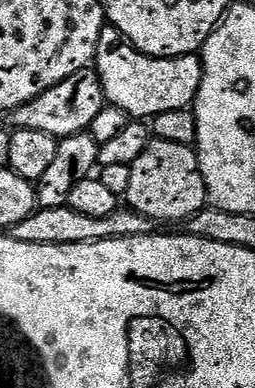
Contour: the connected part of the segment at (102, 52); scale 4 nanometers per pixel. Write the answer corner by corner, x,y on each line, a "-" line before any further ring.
105,25
102,29
94,70
102,81
105,100
136,121
151,121
158,113
191,108
204,76
204,64
199,54
173,59
144,55
129,43
119,29
111,25

